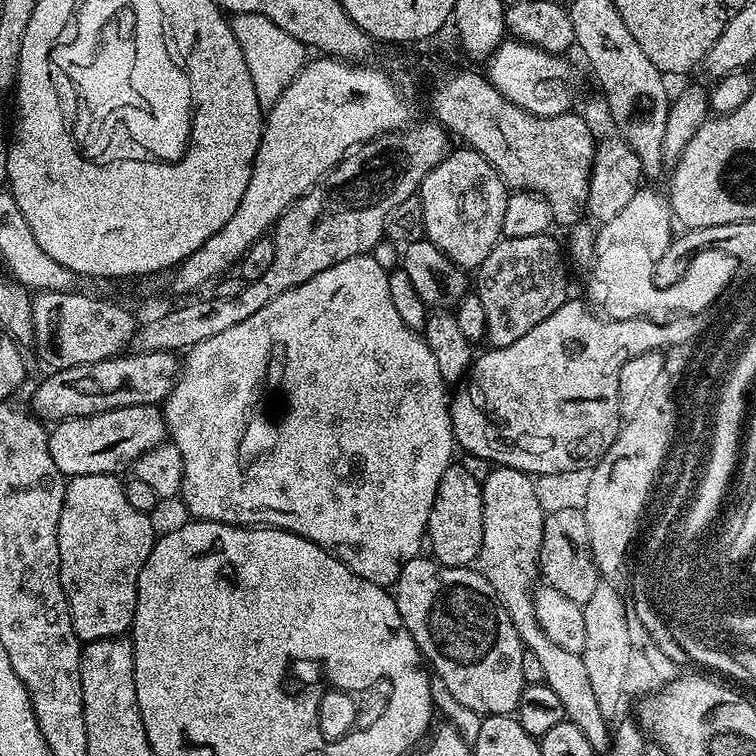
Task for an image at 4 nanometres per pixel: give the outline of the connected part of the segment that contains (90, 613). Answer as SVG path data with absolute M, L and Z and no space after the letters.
M82 474L73 476L64 485L62 514L58 518L58 554L60 555L60 581L68 599L68 609L76 637L82 642L111 640L127 633L132 627L136 609L138 574L150 550L156 545L158 531L152 525L153 517L142 510L134 510L126 498L125 481L119 475Z

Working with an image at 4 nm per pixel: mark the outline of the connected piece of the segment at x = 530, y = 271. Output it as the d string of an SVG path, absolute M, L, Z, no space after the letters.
M552 234L501 238L475 269L474 292L486 309L487 343L493 348L501 348L518 342L522 334L534 330L542 318L550 318L550 314L569 299L568 272L564 269L559 242Z

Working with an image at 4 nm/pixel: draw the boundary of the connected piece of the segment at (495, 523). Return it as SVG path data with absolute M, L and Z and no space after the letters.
M496 466L491 470L493 472L488 477L483 477L480 489L484 503L484 525L478 571L496 591L500 607L506 610L506 614L510 614L510 622L514 622L514 630L518 630L518 638L525 649L532 652L534 658L538 658L542 665L544 683L550 686L550 690L554 690L554 694L558 694L565 717L571 724L578 726L582 734L586 734L586 742L590 742L593 753L607 753L612 744L610 720L602 714L598 701L594 698L583 655L570 654L570 650L554 646L554 642L546 638L546 630L538 626L538 618L534 614L532 594L537 583L535 580L538 580L542 530L546 515L546 508L540 505L540 496L536 493L537 481L528 473L513 468Z

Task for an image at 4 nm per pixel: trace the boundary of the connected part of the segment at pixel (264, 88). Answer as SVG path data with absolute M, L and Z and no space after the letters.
M237 12L231 17L234 38L238 38L238 46L242 46L242 58L246 58L246 67L250 70L250 78L254 82L254 94L258 94L261 108L267 110L282 98L282 94L290 82L300 73L306 63L306 45L298 42L282 26L274 26L270 18L262 14Z

